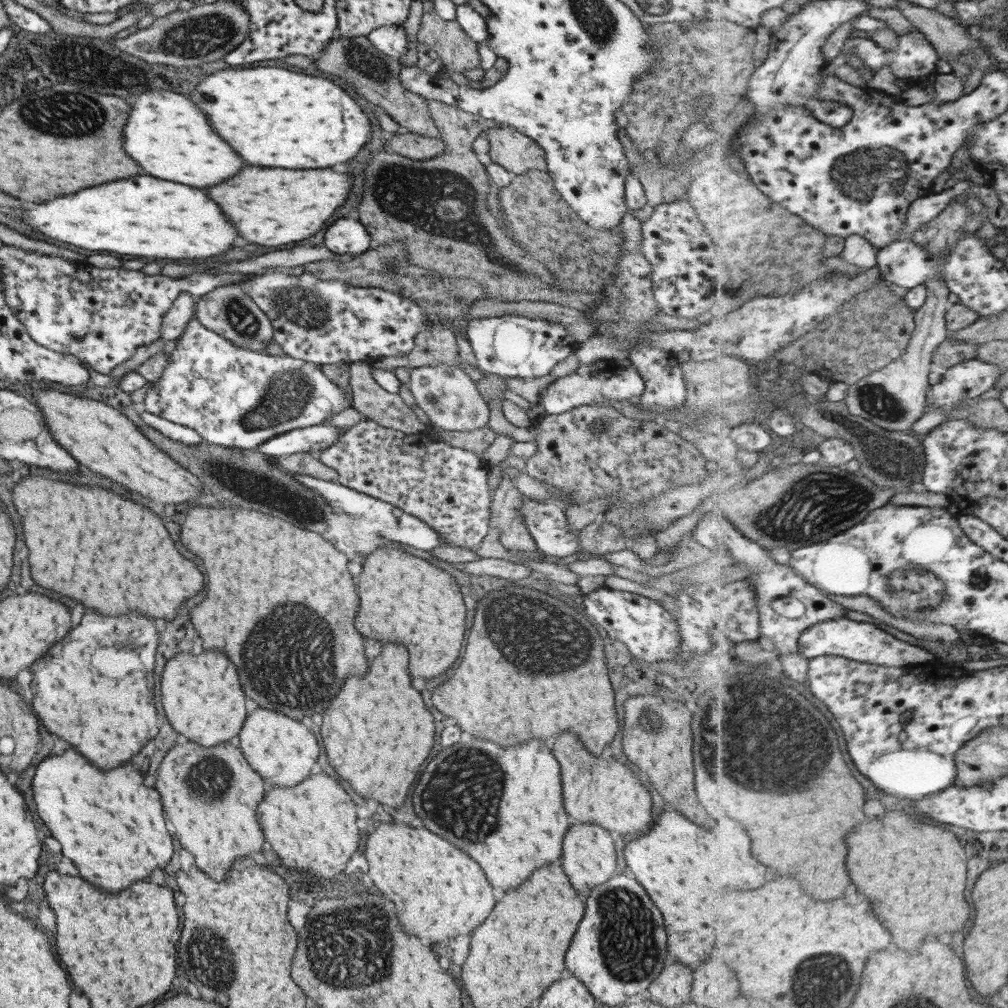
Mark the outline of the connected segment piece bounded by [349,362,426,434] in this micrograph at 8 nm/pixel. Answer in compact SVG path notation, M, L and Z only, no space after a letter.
M354 362L350 364L349 368L349 384L352 389L353 408L358 410L365 419L373 420L384 426L384 428L391 428L392 430L399 430L406 434L420 433L420 430L426 428L426 424L422 423L414 411L404 403L404 400L393 392L384 390L373 377L373 368L371 363Z

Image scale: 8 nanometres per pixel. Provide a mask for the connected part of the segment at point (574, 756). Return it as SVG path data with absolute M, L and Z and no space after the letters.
M564 732L556 738L552 748L556 760L562 766L564 806L574 820L584 824L598 824L618 834L640 834L648 830L652 822L652 798L640 780L624 764L608 758L600 760L588 754L580 738L572 732Z

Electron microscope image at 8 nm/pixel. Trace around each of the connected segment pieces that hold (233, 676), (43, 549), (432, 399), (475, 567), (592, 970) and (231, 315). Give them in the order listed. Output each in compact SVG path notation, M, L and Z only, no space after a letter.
M208 650L208 652L202 652L198 656L176 654L174 658L168 660L168 664L165 666L164 674L162 674L162 684L160 684L162 708L166 712L166 718L168 718L170 726L178 734L182 734L190 742L195 742L206 748L211 748L211 746L216 746L221 742L228 742L230 738L238 736L238 732L241 731L247 717L246 707L244 706L247 698L242 692L236 668L232 666L232 662L222 652Z
M32 474L14 488L12 502L16 510L22 510L22 528L30 550L34 582L82 602L84 608L92 608L106 616L140 610L148 618L174 620L178 604L194 598L196 592L204 588L204 574L192 560L186 560L176 550L162 520L148 508L132 502L132 498L124 498L120 490L108 490L108 486L72 486L72 482L56 482L56 478Z
M439 364L433 367L421 366L409 370L409 373L410 382L407 387L436 429L472 431L487 426L491 410L477 384L464 369Z
M483 558L476 561L465 563L454 563L456 568L473 574L481 579L487 579L490 576L504 578L504 580L516 581L534 574L530 568L519 564L506 561L505 559Z
M617 871L610 880L590 892L586 900L584 920L580 922L580 928L566 954L566 968L588 988L595 1000L616 1006L626 1002L630 996L646 990L660 974L666 956L666 932L660 910L652 904L646 890L636 880Z
M241 281L219 286L212 292L200 296L198 300L197 314L194 318L198 319L204 328L228 339L232 344L264 352L267 342L273 340L275 330L272 329L270 319L256 306L253 299L243 292Z

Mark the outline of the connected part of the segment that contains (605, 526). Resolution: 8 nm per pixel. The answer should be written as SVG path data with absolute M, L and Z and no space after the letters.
M595 521L578 532L582 550L589 554L601 555L608 552L618 552L627 548L627 539L620 528L612 523Z

